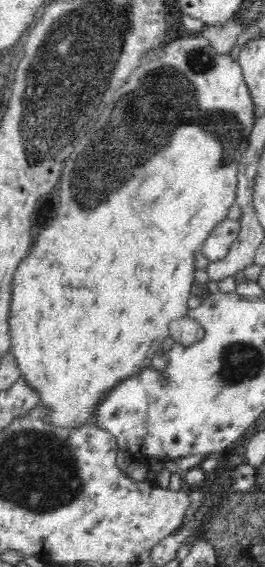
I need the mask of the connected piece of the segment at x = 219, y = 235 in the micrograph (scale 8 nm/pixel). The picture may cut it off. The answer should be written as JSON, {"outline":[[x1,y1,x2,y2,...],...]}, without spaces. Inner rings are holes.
{"outline":[[224,218,219,221,202,242,200,252,213,264,220,263,228,255,230,246,240,231,239,220]]}

